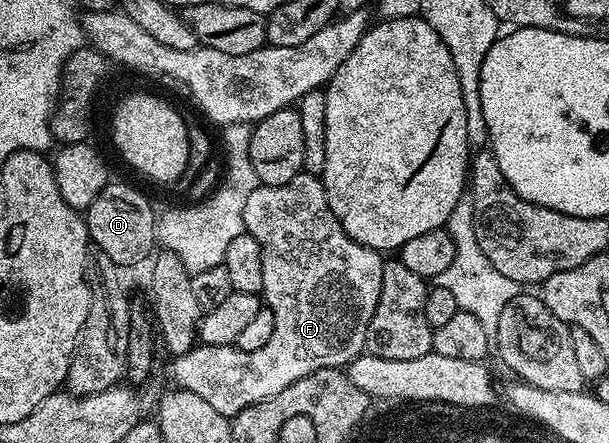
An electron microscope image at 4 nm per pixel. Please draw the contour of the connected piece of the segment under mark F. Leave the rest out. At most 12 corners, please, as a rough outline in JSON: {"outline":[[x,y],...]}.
{"outline":[[317,175],[255,186],[264,349],[195,345],[181,390],[238,415],[366,351],[383,252]]}

